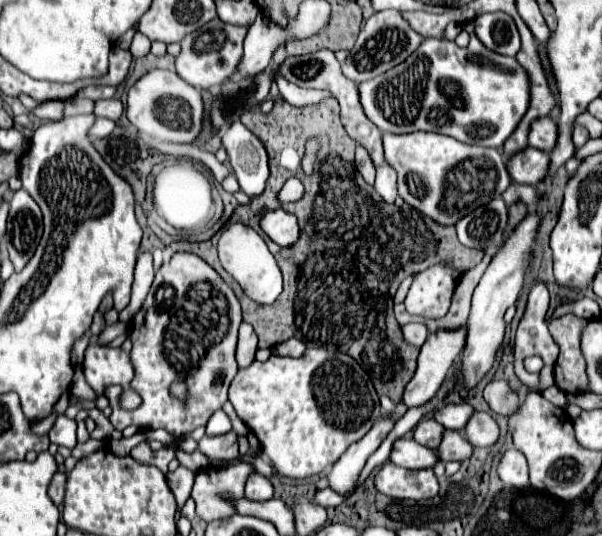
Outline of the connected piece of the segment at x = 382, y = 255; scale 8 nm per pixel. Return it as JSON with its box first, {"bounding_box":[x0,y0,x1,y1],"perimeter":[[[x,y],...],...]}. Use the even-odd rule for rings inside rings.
{"bounding_box":[230,97,484,403],"perimeter":[[[276,97],[270,113],[244,113],[242,123],[262,139],[272,173],[264,193],[252,197],[248,205],[238,205],[230,219],[250,225],[268,243],[268,235],[258,225],[262,211],[264,207],[282,207],[298,217],[302,235],[290,249],[282,249],[276,243],[268,245],[284,275],[284,291],[272,305],[254,303],[234,285],[244,321],[258,333],[258,347],[272,349],[290,337],[298,337],[306,347],[338,347],[358,359],[372,377],[378,395],[400,403],[406,383],[416,373],[420,347],[404,339],[402,325],[394,319],[392,297],[398,285],[408,275],[442,261],[450,261],[460,269],[472,269],[482,261],[484,253],[470,253],[458,241],[454,225],[440,225],[408,205],[400,209],[394,203],[386,203],[372,185],[364,183],[354,165],[356,141],[348,137],[340,123],[336,99],[330,97],[318,105],[294,107]],[[312,137],[320,141],[320,151],[314,173],[306,175],[302,157],[306,141]],[[290,177],[302,181],[304,195],[294,203],[280,203],[278,193]]]}

